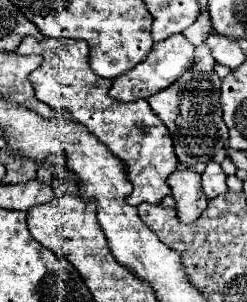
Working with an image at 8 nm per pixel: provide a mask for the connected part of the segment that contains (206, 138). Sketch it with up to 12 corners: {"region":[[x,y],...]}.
{"region":[[209,48],[147,98],[183,166],[227,146]]}

